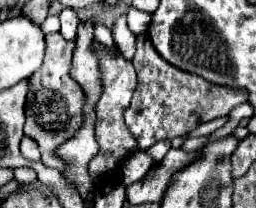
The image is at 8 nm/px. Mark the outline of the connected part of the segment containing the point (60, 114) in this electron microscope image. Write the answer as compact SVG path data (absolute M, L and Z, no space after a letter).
M51 33L45 37L47 41L47 51L45 51L45 61L31 75L31 89L27 93L27 103L25 103L25 135L35 139L39 143L41 151L41 161L45 167L53 167L57 171L65 171L67 163L57 155L57 149L71 139L79 127L83 127L83 103L87 103L85 91L79 87L79 83L73 81L69 69L71 69L71 59L75 51L75 39L67 41L63 39L61 33Z

